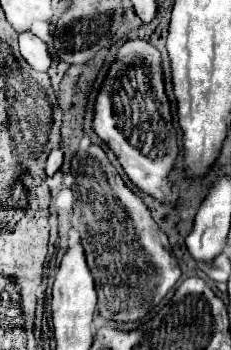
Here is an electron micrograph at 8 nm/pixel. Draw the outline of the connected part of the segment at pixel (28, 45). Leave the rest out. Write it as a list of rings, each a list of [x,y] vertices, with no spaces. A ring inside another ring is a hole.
[[[24,31],[18,37],[20,43],[20,55],[38,71],[46,71],[50,67],[50,55],[46,49],[46,43],[38,39],[34,33]]]

